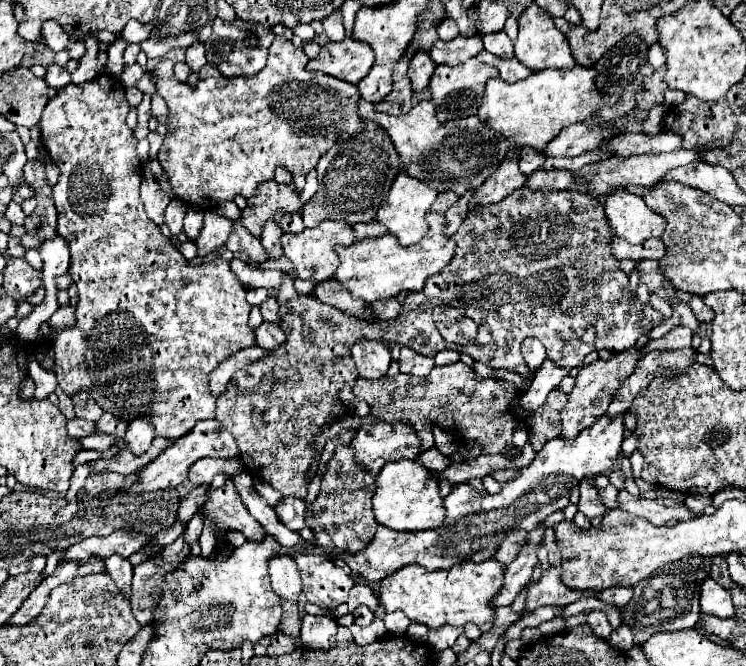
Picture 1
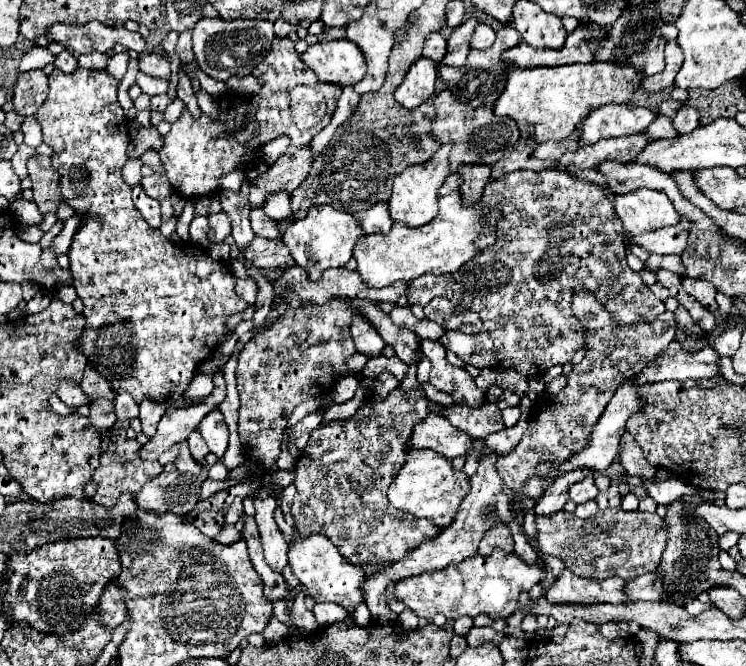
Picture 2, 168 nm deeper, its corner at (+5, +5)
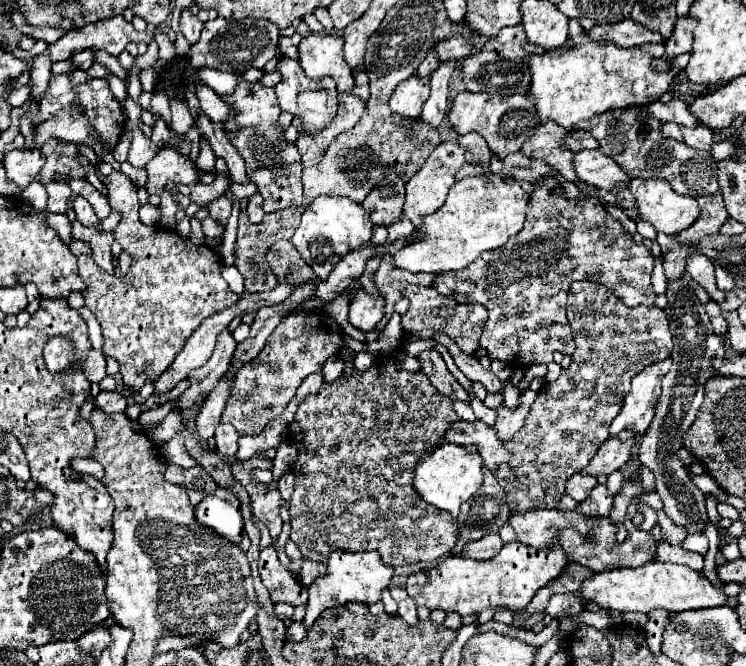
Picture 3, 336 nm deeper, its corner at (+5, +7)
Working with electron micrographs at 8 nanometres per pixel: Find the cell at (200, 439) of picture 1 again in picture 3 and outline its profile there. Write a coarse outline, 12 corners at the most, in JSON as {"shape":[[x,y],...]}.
{"shape":[[218,425],[216,447],[224,457],[236,455],[240,435],[232,425]]}

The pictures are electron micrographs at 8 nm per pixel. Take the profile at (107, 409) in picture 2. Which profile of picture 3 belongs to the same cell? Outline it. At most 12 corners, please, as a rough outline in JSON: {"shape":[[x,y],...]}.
{"shape":[[100,391],[96,405],[104,413],[126,411],[122,393]]}

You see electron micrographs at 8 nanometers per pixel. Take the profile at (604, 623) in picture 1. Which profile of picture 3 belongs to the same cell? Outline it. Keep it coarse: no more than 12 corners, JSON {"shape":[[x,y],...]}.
{"shape":[[554,595],[546,613],[554,619],[576,615],[582,603],[576,595]]}

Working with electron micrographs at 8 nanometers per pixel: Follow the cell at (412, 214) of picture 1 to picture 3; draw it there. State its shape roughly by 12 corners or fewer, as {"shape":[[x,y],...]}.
{"shape":[[440,143],[406,183],[404,215],[422,225],[438,211],[464,149]]}

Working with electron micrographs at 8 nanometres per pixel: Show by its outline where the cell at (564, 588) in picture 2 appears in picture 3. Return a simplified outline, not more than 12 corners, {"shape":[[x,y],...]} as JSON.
{"shape":[[648,561],[592,575],[604,609],[682,611],[726,603],[704,571]]}

